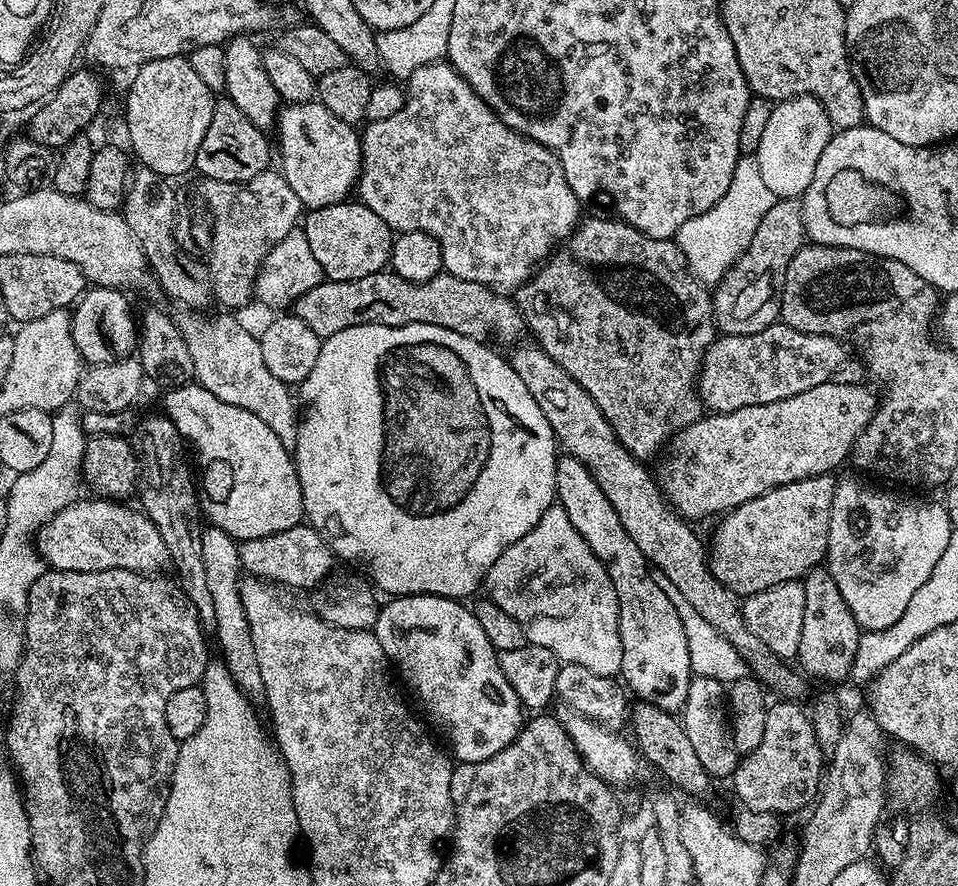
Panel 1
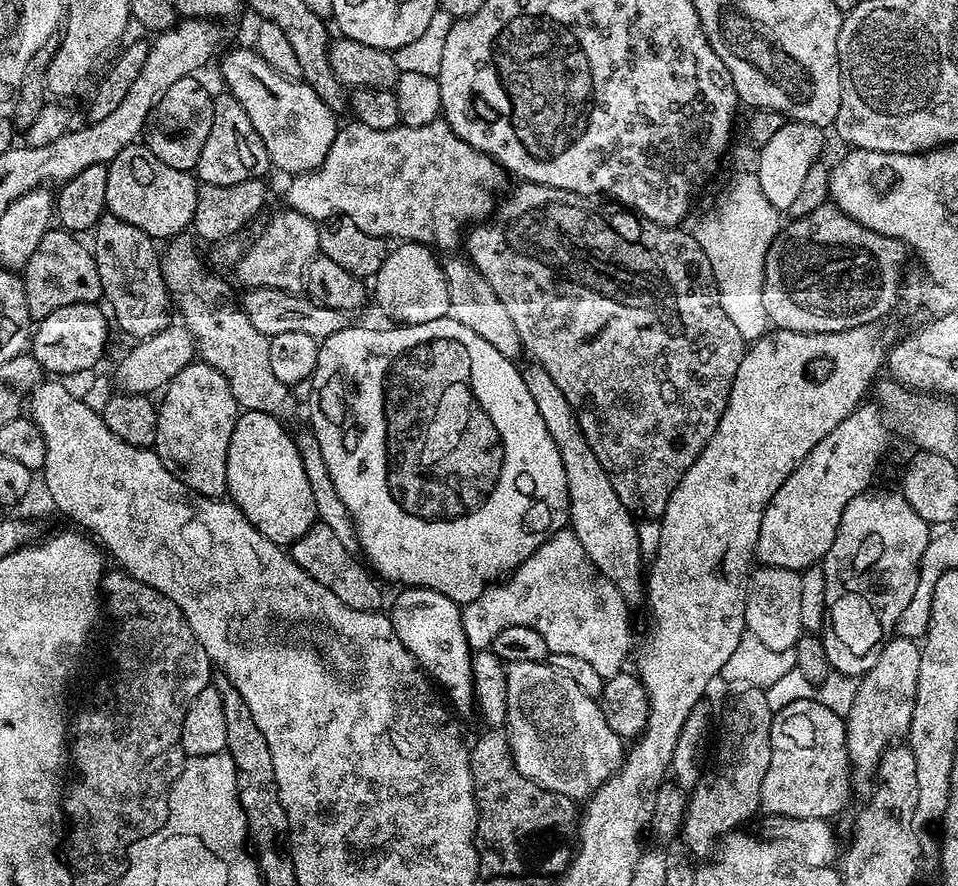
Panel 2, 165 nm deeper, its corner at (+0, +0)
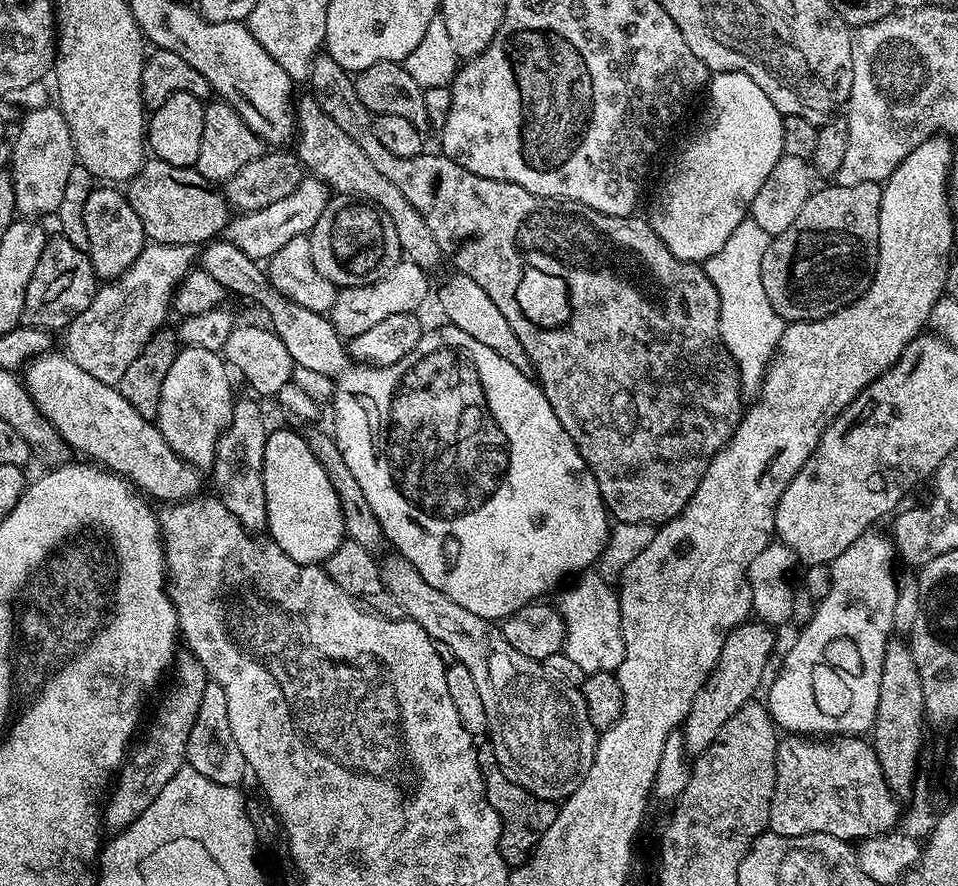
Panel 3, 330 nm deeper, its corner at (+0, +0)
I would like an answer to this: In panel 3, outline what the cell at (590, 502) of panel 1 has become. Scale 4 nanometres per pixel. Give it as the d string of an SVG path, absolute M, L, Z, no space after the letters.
M452 274L452 277L440 288L440 308L444 311L445 318L448 319L445 321L451 327L470 334L470 338L482 342L482 346L490 346L490 350L494 350L494 354L502 354L502 358L506 358L510 366L527 373L533 371L526 350L522 350L522 342L518 342L518 334L510 330L510 322L506 322L502 310L498 310L498 306L490 302L490 294L486 294L486 290L482 290L482 286L474 282L474 278Z

